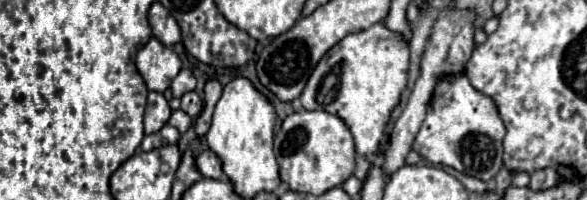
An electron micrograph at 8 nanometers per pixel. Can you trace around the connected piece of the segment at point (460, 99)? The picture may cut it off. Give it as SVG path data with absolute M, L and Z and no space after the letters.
M461 73L443 77L435 87L413 149L435 165L447 165L475 179L491 181L503 167L503 137L505 125L497 115L495 105L483 93L475 91Z

